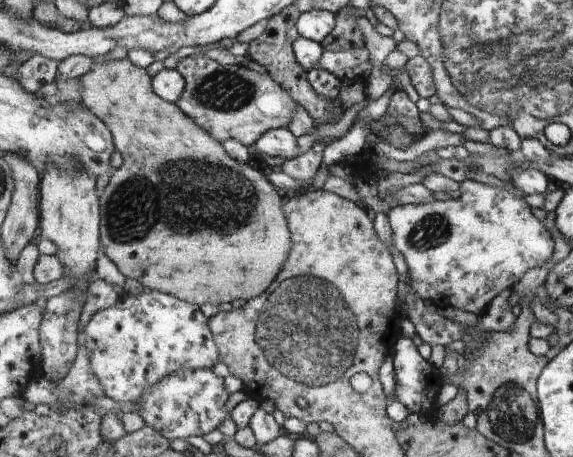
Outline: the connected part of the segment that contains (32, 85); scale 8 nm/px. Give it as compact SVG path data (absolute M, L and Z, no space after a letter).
M35 54L19 68L20 84L31 94L39 95L40 91L49 84L56 83L59 72L57 60Z

